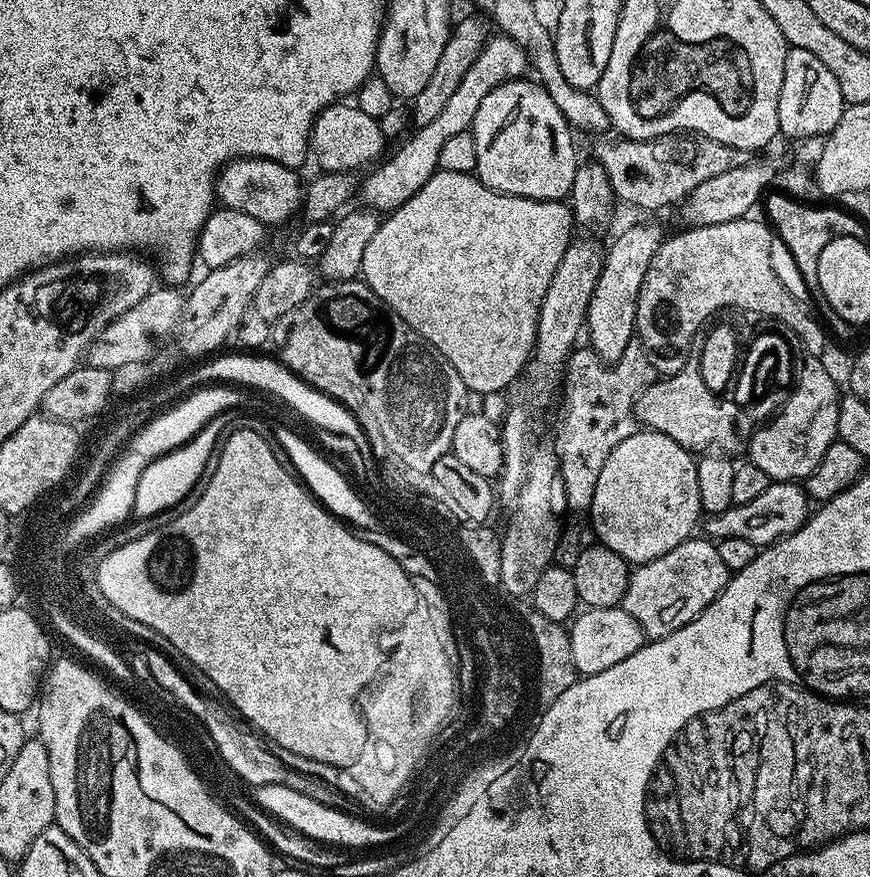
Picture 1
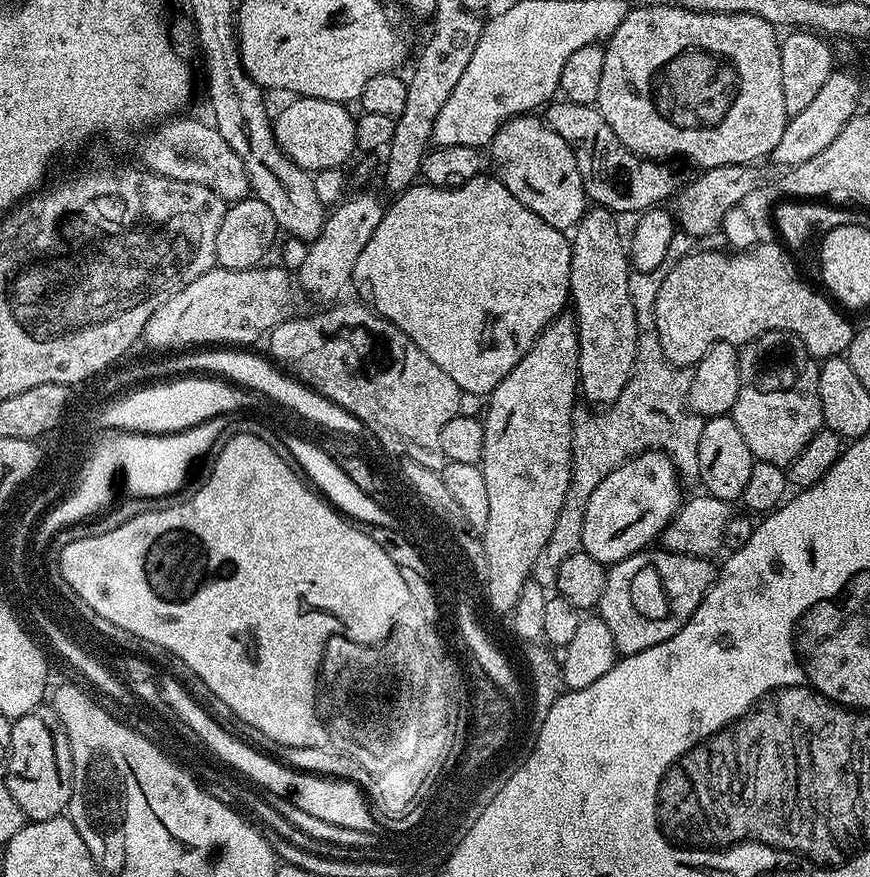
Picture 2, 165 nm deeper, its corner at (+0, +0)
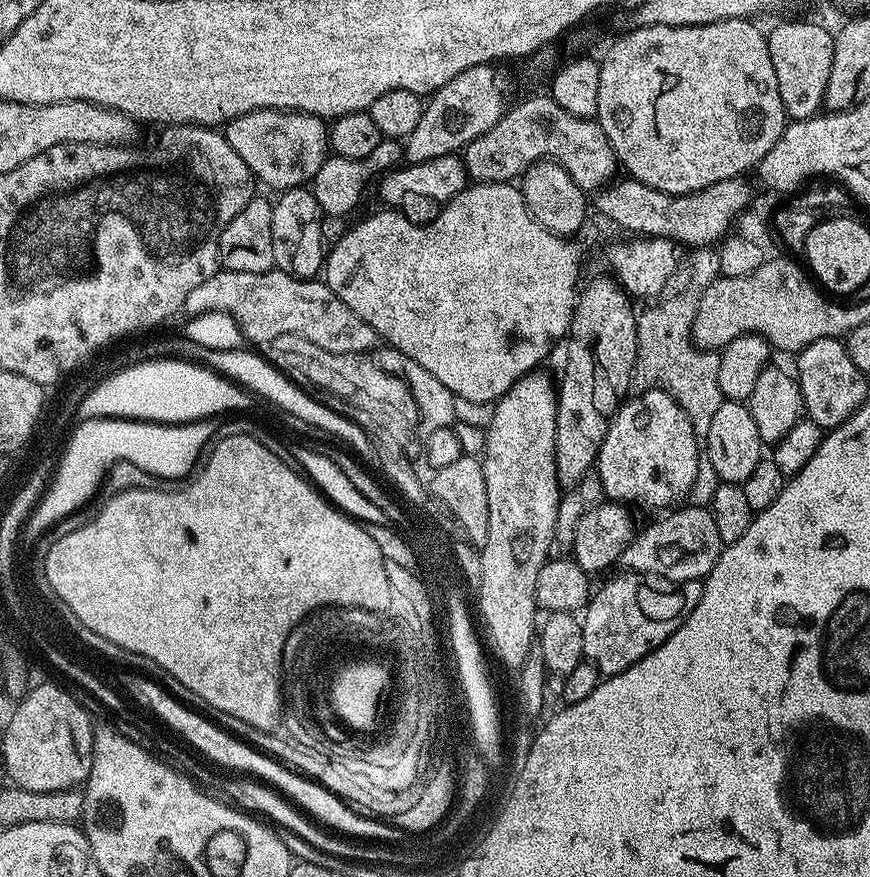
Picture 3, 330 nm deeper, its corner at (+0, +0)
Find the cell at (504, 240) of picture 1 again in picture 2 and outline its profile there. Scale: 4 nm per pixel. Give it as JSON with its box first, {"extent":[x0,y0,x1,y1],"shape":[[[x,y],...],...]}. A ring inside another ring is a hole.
{"extent":[351,174,572,397],"shape":[[[492,174],[475,176],[470,178],[470,182],[457,188],[434,188],[427,182],[417,182],[393,200],[396,201],[385,207],[381,222],[359,255],[351,283],[365,296],[361,297],[377,316],[384,316],[389,323],[398,326],[398,330],[402,330],[402,334],[406,334],[406,338],[410,338],[410,342],[414,342],[414,346],[418,346],[418,350],[422,350],[422,354],[426,354],[430,362],[435,362],[441,370],[446,370],[446,374],[450,374],[450,378],[454,378],[454,382],[460,387],[461,393],[487,397],[496,389],[498,382],[502,382],[502,378],[506,378],[506,374],[510,374],[510,370],[514,370],[514,366],[522,362],[530,346],[536,344],[540,331],[569,307],[572,257],[569,237],[561,229],[550,226],[550,222],[542,222],[542,218],[538,218],[534,210],[522,206],[522,202],[518,202],[518,198],[514,198],[514,194],[510,194],[510,190],[506,190],[506,186],[502,186],[502,182]]]}

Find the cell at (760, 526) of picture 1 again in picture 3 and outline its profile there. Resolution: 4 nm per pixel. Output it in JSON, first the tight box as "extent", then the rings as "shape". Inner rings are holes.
{"extent":[619,506,722,582],"shape":[[[680,506],[665,516],[668,516],[665,520],[658,520],[633,535],[626,550],[622,550],[619,567],[664,582],[703,581],[710,570],[714,570],[714,562],[718,562],[722,551],[718,525],[714,523],[711,511],[708,508]]]}

